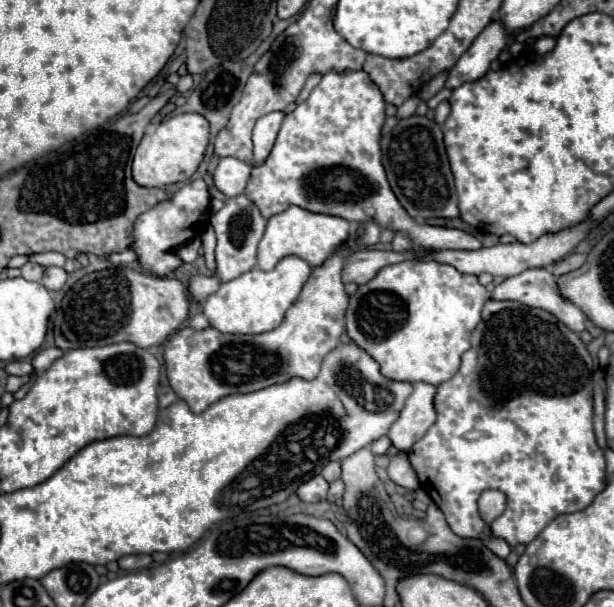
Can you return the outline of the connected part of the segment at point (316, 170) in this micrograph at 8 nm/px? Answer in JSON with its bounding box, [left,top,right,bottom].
[245,71,483,249]

